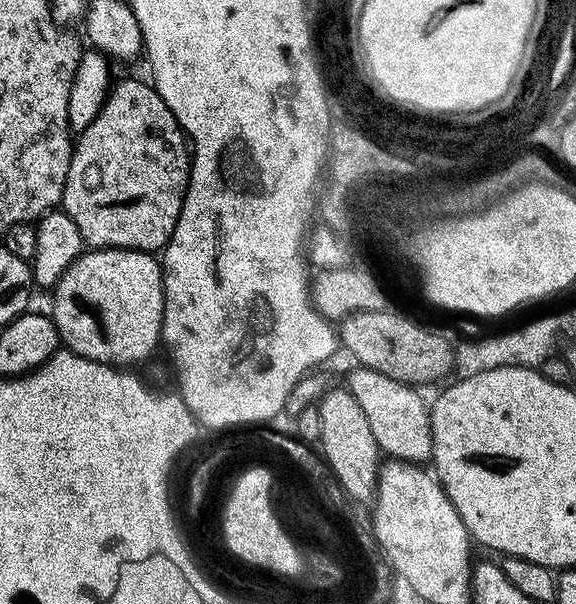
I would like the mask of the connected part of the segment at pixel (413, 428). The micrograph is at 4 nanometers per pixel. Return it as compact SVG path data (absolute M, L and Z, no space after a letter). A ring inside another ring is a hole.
M361 366L349 374L346 386L364 409L368 424L379 449L395 461L415 464L427 463L432 457L432 438L430 412L427 401L423 401L419 392L411 385L396 382L387 375L380 374L371 368Z

